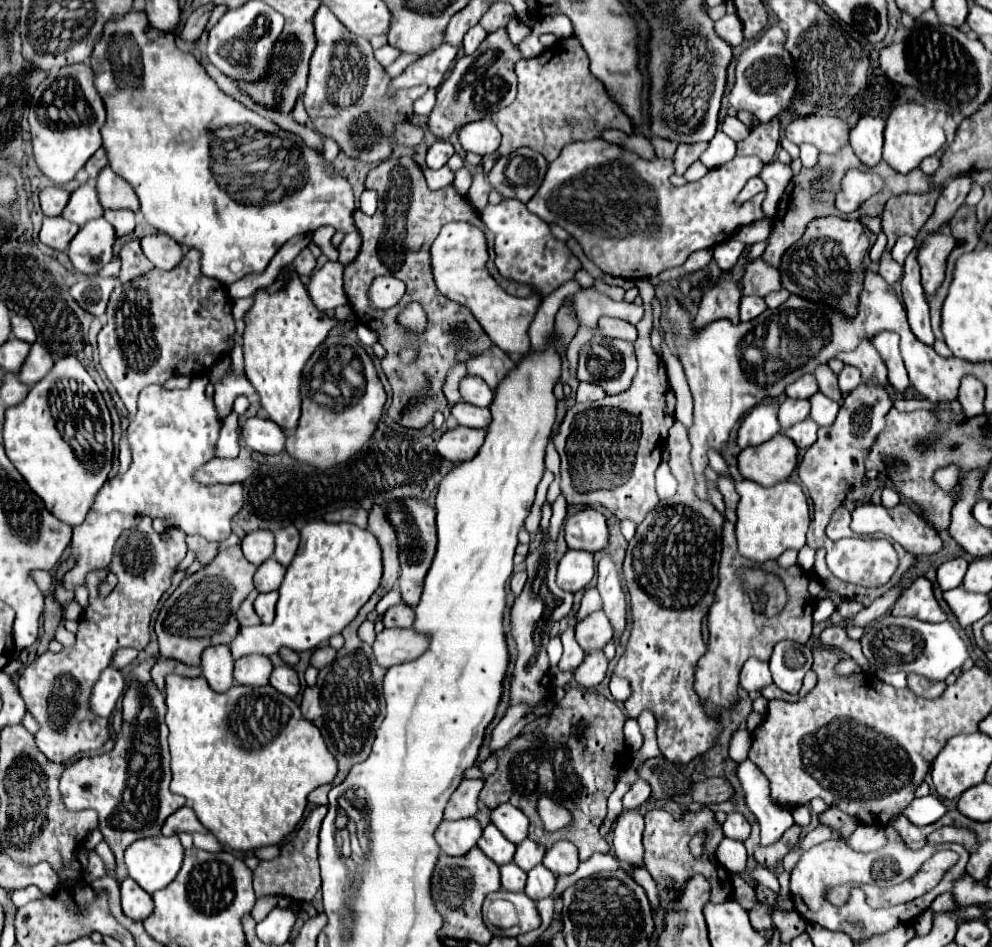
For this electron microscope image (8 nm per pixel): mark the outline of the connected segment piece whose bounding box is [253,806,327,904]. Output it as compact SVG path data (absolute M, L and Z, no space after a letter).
M317 806L309 812L301 828L295 832L293 838L281 844L281 854L269 862L259 862L253 870L253 890L257 898L263 896L287 896L293 902L311 902L315 892L321 886L319 878L319 862L317 862L317 846L319 846L319 830L321 822L327 814L327 806Z

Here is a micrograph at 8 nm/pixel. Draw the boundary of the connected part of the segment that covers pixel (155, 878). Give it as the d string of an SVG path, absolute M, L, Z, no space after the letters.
M177 836L141 838L125 850L125 866L139 886L153 894L175 880L183 862L183 846Z

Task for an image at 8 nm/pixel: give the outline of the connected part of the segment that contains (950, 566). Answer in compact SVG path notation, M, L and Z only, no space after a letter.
M953 558L953 560L947 560L945 564L941 564L937 570L937 582L939 582L941 590L961 586L965 572L967 572L967 566L969 564L963 558Z

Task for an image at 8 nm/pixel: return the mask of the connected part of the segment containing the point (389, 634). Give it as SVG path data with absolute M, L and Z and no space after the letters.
M385 628L381 634L377 634L373 642L375 660L383 668L391 668L395 664L415 660L425 650L427 650L427 640L421 638L421 634L413 632L411 628L405 630Z

